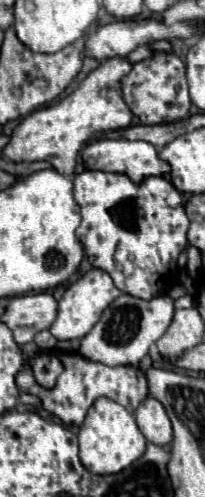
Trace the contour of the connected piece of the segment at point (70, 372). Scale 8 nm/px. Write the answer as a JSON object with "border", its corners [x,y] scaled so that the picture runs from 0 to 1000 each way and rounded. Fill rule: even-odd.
{"border":[[[263,710],[302,722],[312,730],[312,751],[283,759],[283,771],[263,783],[215,783],[195,775],[176,775],[156,767],[156,755],[137,746],[88,751],[88,779],[98,787],[185,795],[205,807],[205,819],[234,823],[244,831],[263,831],[273,839],[293,839],[322,855],[390,855],[390,843],[420,839],[420,827],[449,819],[449,811],[478,799],[527,799],[546,807],[585,807],[585,815],[605,815],[634,831],[663,827],[663,819],[722,799],[722,771],[712,771],[712,755],[644,734],[595,734],[595,738],[527,738],[498,730],[449,730],[410,718],[390,718],[380,710]],[[390,726],[429,726],[390,738]]]}

